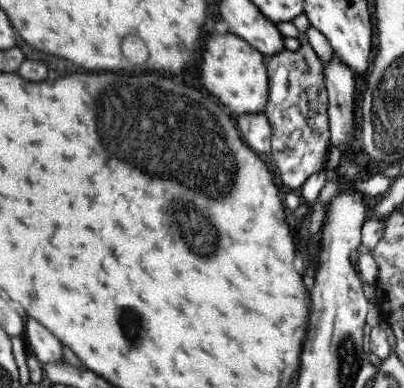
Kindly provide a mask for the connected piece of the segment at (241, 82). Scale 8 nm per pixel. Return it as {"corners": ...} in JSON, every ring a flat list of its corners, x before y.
{"corners":[[210,33,204,37,204,53,198,65,200,83,232,114,252,115,263,113,267,102,268,75,265,57,248,43,231,33]]}

